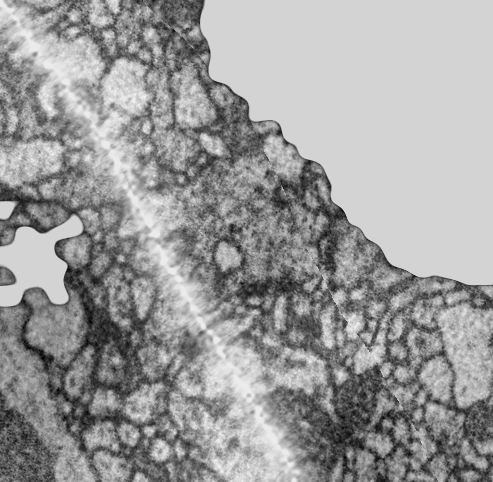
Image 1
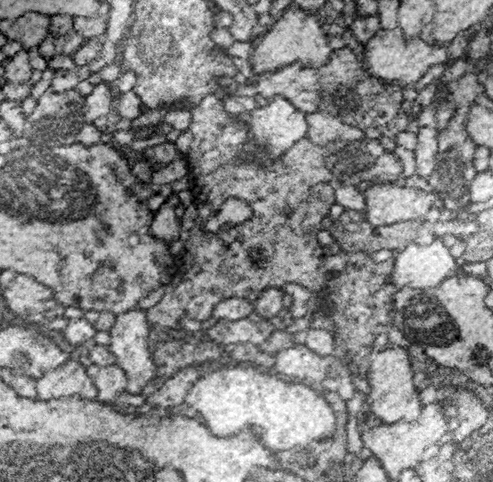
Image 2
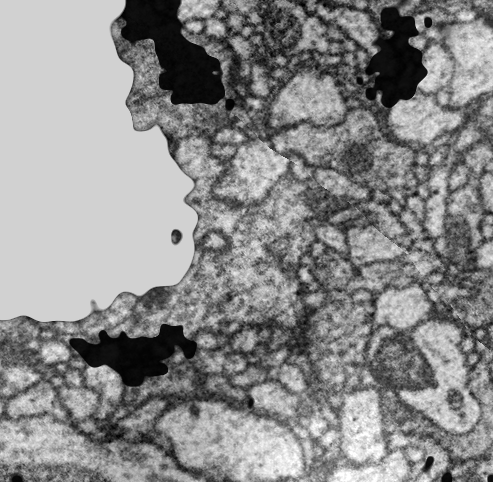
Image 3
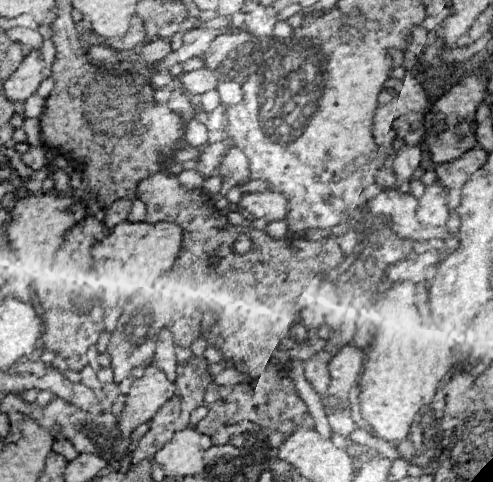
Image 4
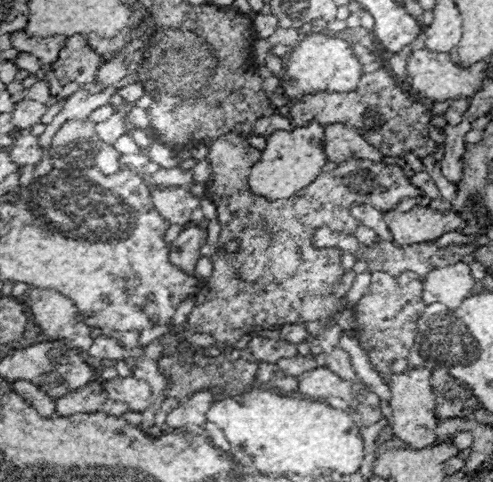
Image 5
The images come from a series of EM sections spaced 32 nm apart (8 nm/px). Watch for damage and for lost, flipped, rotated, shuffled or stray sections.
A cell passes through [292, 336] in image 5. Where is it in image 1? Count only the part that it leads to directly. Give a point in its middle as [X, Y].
[144, 256]

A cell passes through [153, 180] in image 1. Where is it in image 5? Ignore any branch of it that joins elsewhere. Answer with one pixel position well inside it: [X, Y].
[359, 289]

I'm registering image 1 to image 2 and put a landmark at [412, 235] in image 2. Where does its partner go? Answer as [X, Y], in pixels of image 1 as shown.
[158, 92]

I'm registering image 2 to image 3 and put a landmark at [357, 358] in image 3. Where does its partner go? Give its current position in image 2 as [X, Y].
[383, 318]

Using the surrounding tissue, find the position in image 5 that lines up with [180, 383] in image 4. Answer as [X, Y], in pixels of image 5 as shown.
[390, 246]

